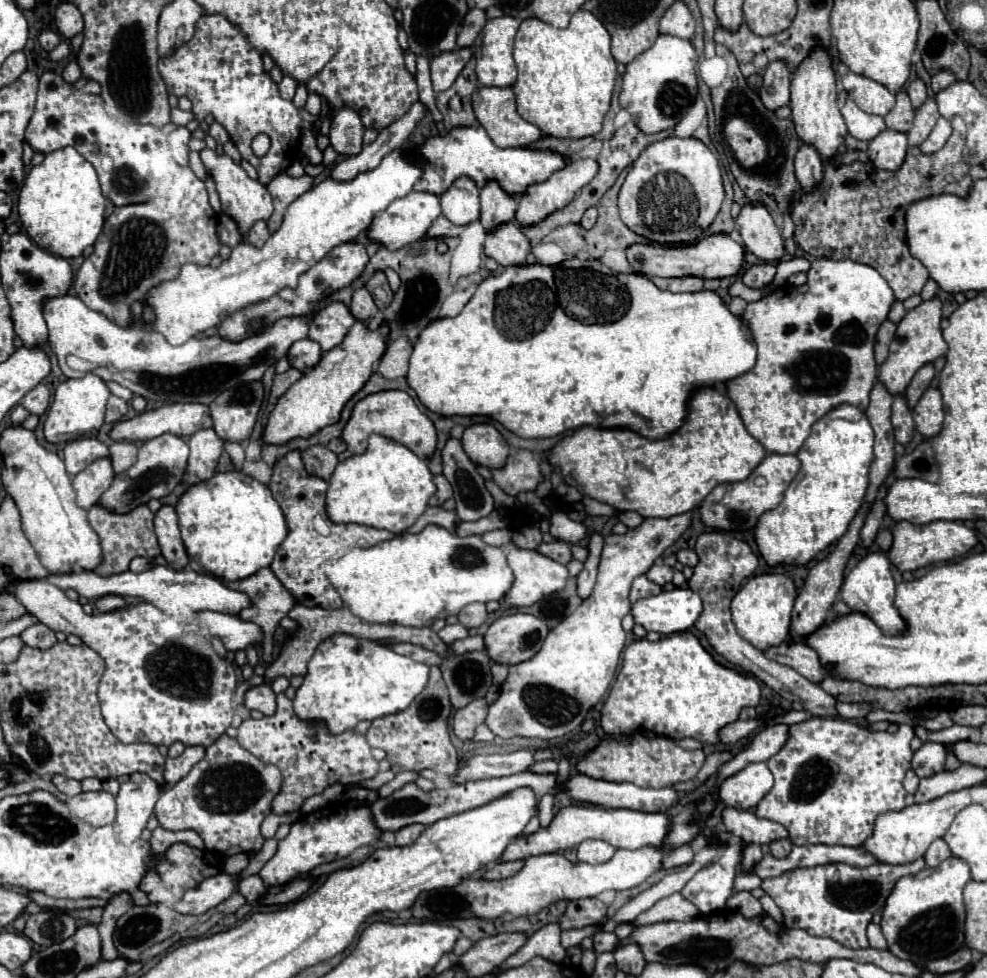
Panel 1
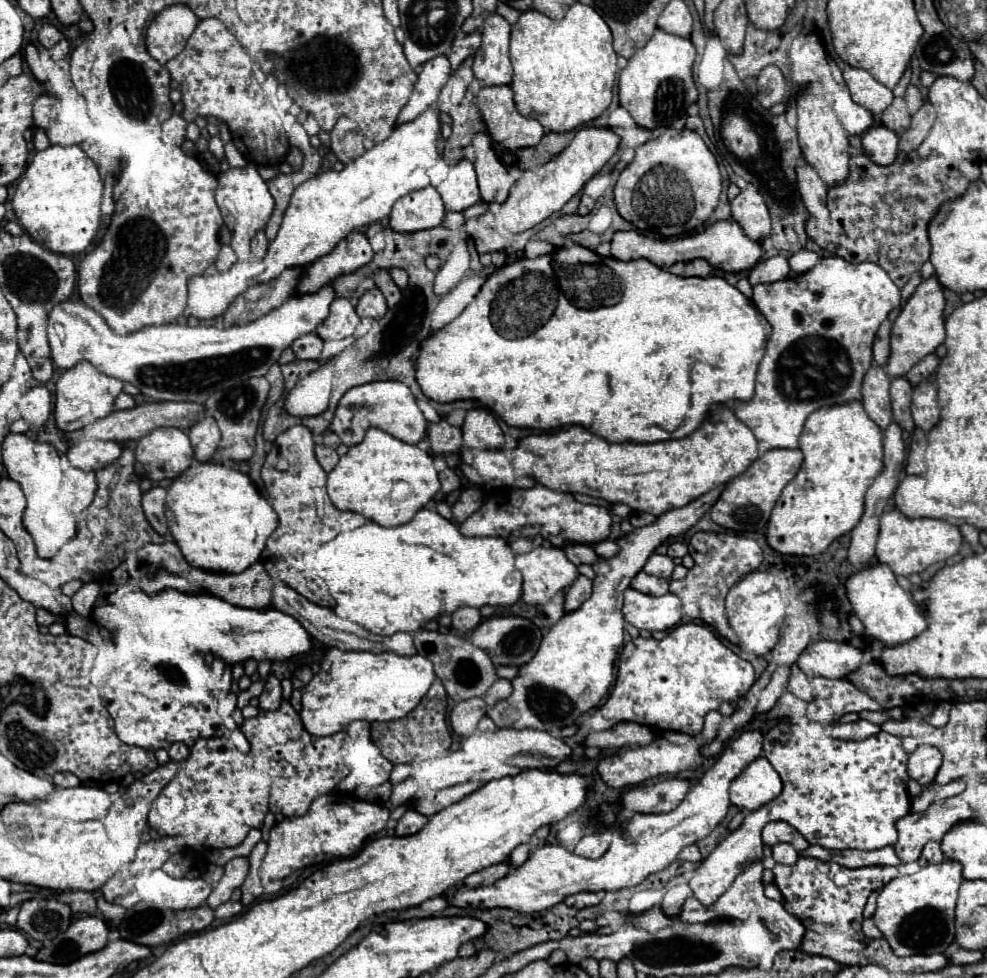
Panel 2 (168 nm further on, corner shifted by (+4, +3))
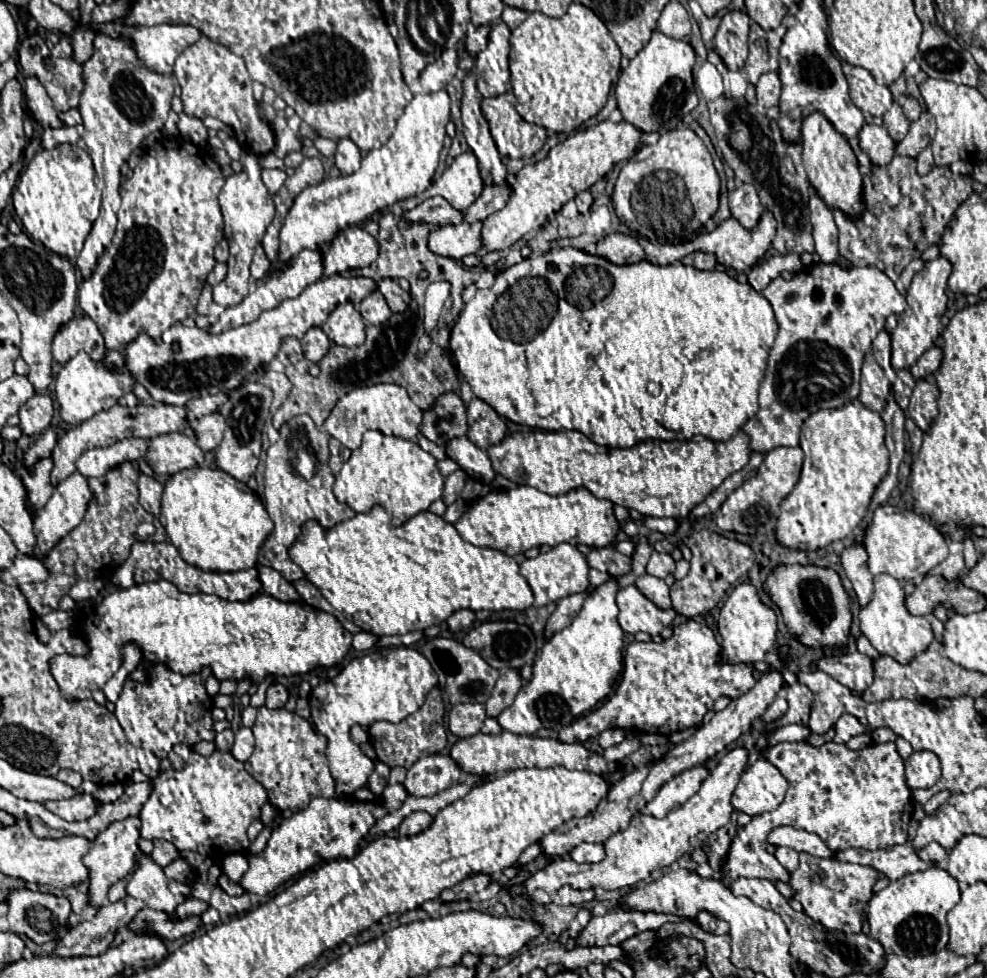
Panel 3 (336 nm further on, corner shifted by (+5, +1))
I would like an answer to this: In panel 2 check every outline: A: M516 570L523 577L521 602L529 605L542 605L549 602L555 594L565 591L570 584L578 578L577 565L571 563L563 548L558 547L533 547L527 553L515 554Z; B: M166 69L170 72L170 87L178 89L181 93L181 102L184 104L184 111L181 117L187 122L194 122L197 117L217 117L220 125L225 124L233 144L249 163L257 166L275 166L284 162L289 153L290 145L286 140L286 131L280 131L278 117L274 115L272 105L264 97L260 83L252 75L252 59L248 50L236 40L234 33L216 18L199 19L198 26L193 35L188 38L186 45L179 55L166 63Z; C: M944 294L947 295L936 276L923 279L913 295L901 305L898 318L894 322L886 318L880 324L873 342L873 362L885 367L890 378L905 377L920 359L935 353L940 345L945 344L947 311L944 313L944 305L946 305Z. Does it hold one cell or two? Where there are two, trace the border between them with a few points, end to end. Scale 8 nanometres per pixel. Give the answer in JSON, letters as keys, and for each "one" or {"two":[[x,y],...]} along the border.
{"A":"one","B":"one","C":{"two":[[893,322],[889,331],[890,349],[885,366]]}}

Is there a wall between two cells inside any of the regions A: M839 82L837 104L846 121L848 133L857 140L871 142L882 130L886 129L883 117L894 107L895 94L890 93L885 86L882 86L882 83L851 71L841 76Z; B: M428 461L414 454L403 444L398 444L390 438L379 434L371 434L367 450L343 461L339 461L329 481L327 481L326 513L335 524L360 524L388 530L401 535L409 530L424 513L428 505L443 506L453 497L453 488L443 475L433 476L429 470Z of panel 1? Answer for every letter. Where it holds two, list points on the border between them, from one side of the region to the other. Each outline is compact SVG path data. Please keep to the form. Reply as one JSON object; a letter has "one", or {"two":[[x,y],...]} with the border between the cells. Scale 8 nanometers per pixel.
{"A":{"two":[[840,88],[861,109],[867,113],[882,117]]},"B":{"two":[[433,476],[432,483],[435,490],[428,498],[429,504]]}}

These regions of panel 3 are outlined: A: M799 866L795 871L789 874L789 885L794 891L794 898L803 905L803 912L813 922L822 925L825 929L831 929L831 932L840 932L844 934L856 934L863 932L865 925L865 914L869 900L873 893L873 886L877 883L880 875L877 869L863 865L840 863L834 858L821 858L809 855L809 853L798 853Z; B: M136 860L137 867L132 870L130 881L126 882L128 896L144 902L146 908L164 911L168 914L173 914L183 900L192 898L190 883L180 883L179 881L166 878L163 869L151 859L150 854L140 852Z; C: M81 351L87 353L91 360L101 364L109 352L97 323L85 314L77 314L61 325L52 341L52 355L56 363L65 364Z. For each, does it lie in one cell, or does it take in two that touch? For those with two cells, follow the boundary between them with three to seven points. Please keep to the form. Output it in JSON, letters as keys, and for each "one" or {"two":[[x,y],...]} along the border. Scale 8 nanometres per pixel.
{"A":"one","B":"one","C":"one"}

